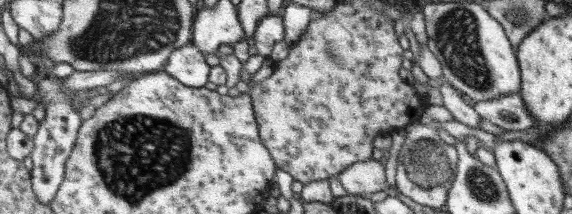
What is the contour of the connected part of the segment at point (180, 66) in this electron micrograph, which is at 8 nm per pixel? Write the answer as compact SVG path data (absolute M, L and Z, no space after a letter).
M190 43L172 52L164 72L173 75L173 78L185 83L185 86L201 88L211 80L211 70L205 54Z

